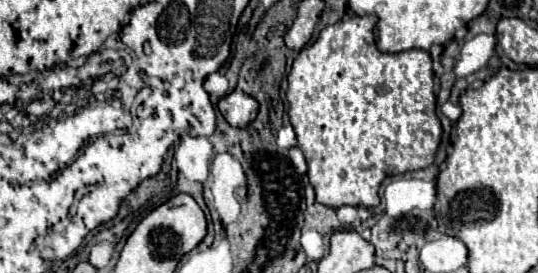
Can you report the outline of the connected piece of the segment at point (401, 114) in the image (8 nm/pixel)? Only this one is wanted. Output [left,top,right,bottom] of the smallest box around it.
[289,16,441,208]

